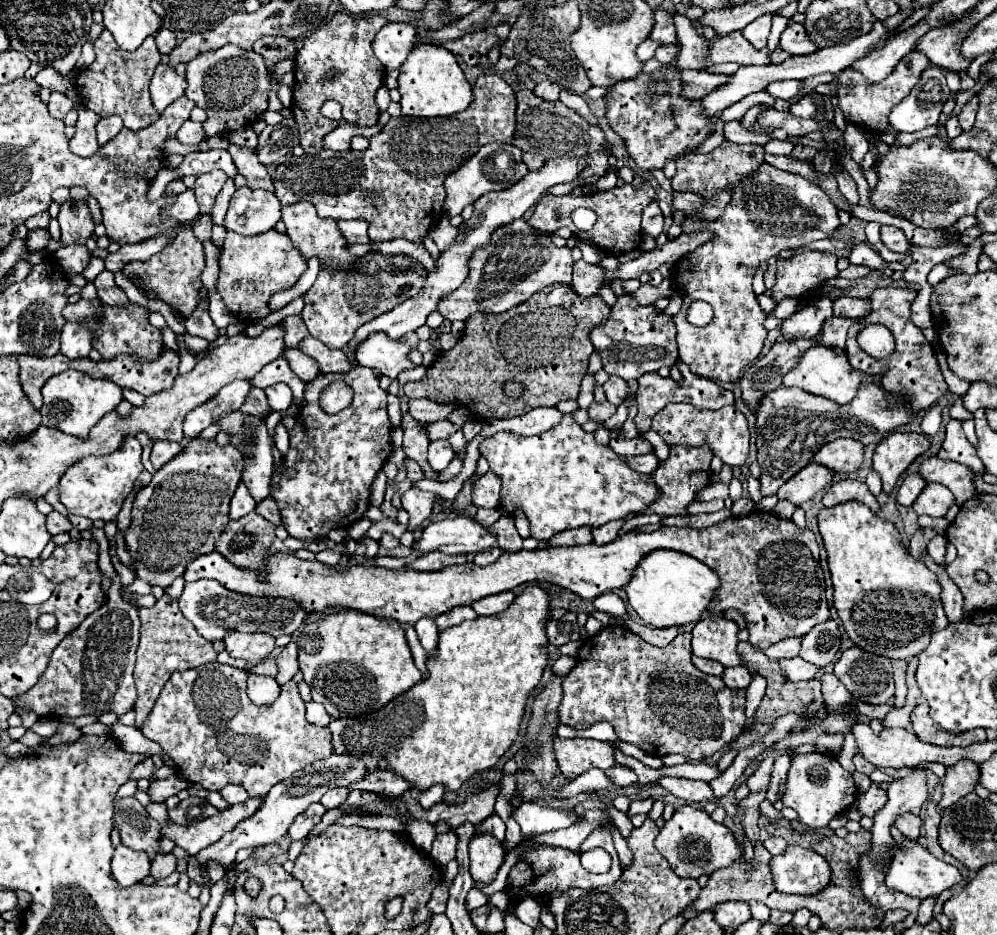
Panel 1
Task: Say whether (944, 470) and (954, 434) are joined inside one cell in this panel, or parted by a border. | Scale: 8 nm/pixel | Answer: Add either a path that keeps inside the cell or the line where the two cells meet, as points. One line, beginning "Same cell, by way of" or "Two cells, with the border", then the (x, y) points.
Two cells, with the border (937, 456), (940, 457), (940, 459), (952, 460), (961, 463), (962, 465), (967, 465), (969, 467), (969, 470), (972, 470), (973, 474), (975, 475)

